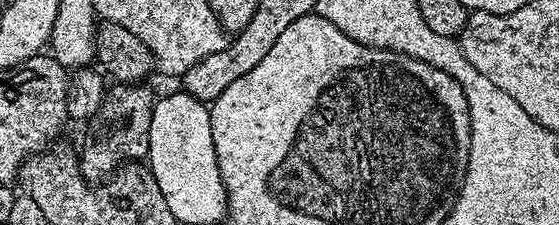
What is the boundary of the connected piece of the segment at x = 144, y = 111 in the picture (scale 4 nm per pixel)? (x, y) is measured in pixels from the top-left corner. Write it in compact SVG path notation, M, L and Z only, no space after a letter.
M113 83L104 93L104 100L96 113L90 119L92 133L84 144L84 149L79 149L80 172L89 182L104 182L109 179L121 166L129 162L140 162L148 155L148 135L151 132L152 110L154 95L148 88L143 88L143 83Z

